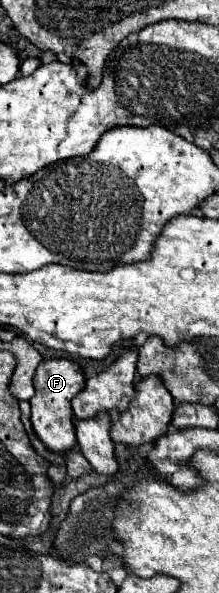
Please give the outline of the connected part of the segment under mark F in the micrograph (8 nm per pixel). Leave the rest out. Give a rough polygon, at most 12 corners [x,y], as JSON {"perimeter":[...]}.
{"perimeter":[[39,363],[31,423],[59,455],[77,443],[71,399],[85,387],[77,363]]}

